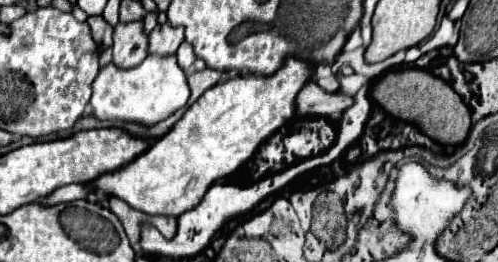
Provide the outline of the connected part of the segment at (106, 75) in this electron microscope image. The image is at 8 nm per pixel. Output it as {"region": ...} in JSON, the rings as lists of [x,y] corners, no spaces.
{"region":[[[151,54],[139,66],[129,70],[119,70],[115,68],[115,64],[105,66],[93,82],[93,96],[89,104],[91,114],[99,120],[141,122],[145,126],[151,126],[185,106],[187,100],[189,86],[185,80],[185,72],[177,64],[177,58],[159,58]]]}

